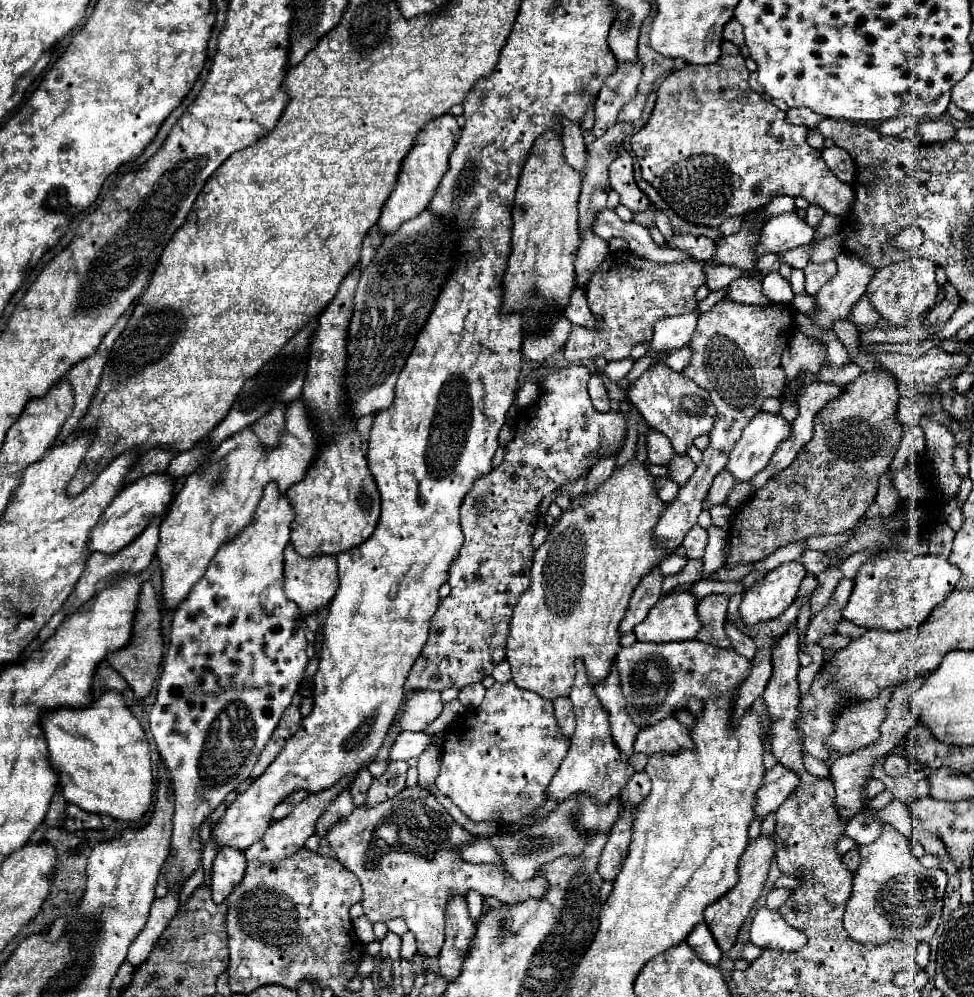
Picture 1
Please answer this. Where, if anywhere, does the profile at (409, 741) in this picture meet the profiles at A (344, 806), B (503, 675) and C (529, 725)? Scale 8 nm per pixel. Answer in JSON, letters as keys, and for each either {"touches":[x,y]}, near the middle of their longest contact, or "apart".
{"A":"apart","B":"apart","C":{"touches":[443,740]}}

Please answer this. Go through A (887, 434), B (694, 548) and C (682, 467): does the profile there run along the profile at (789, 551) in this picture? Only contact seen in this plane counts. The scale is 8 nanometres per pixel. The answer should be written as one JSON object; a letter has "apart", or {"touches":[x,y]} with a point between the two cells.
{"A":{"touches":[778,549]},"B":"apart","C":"apart"}

